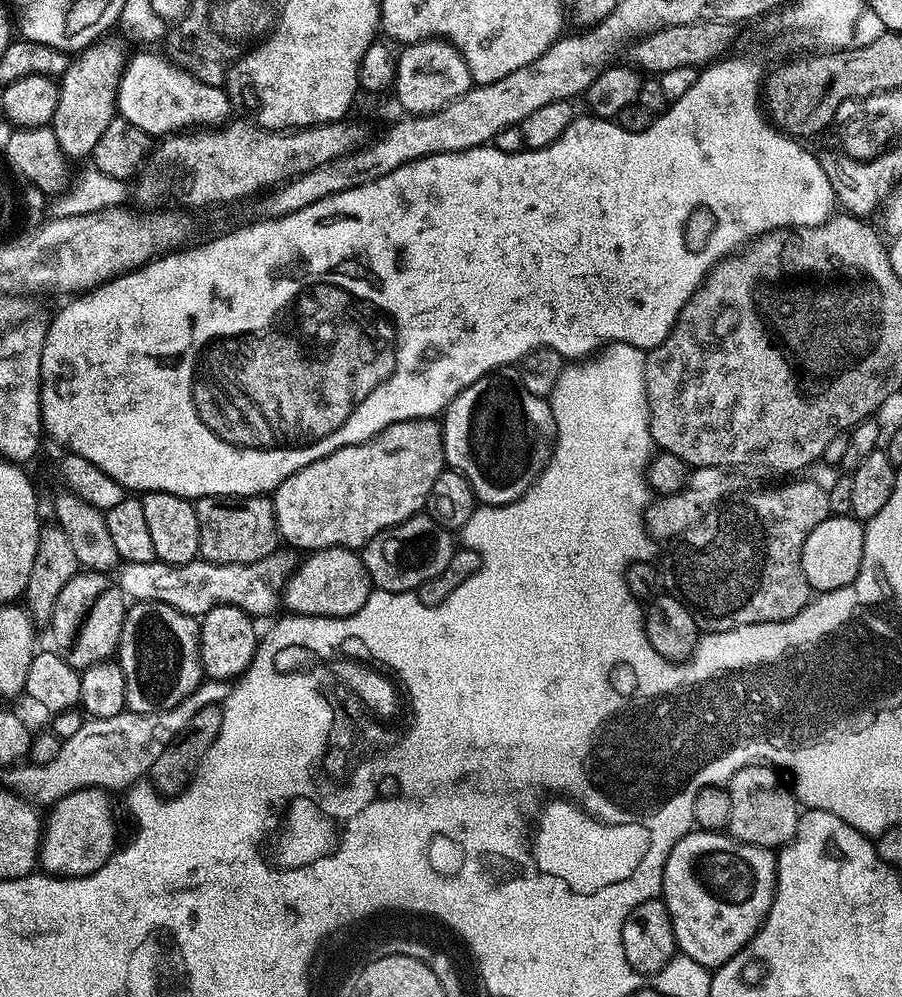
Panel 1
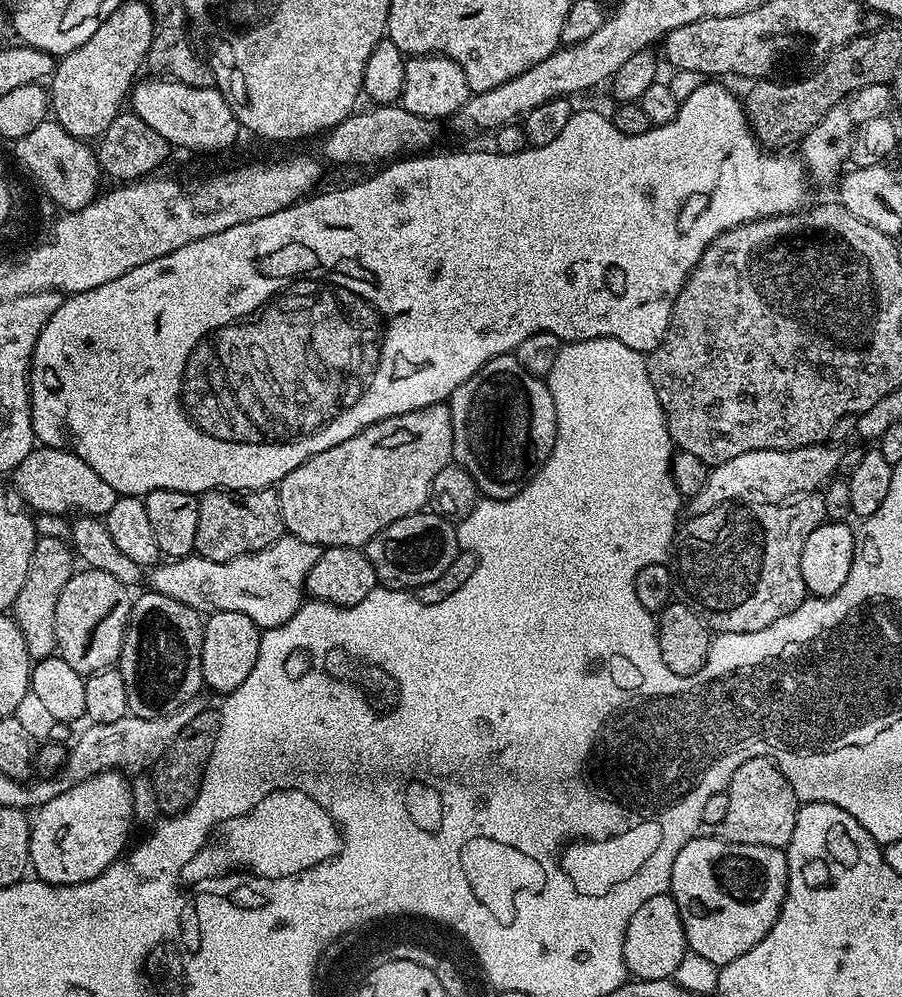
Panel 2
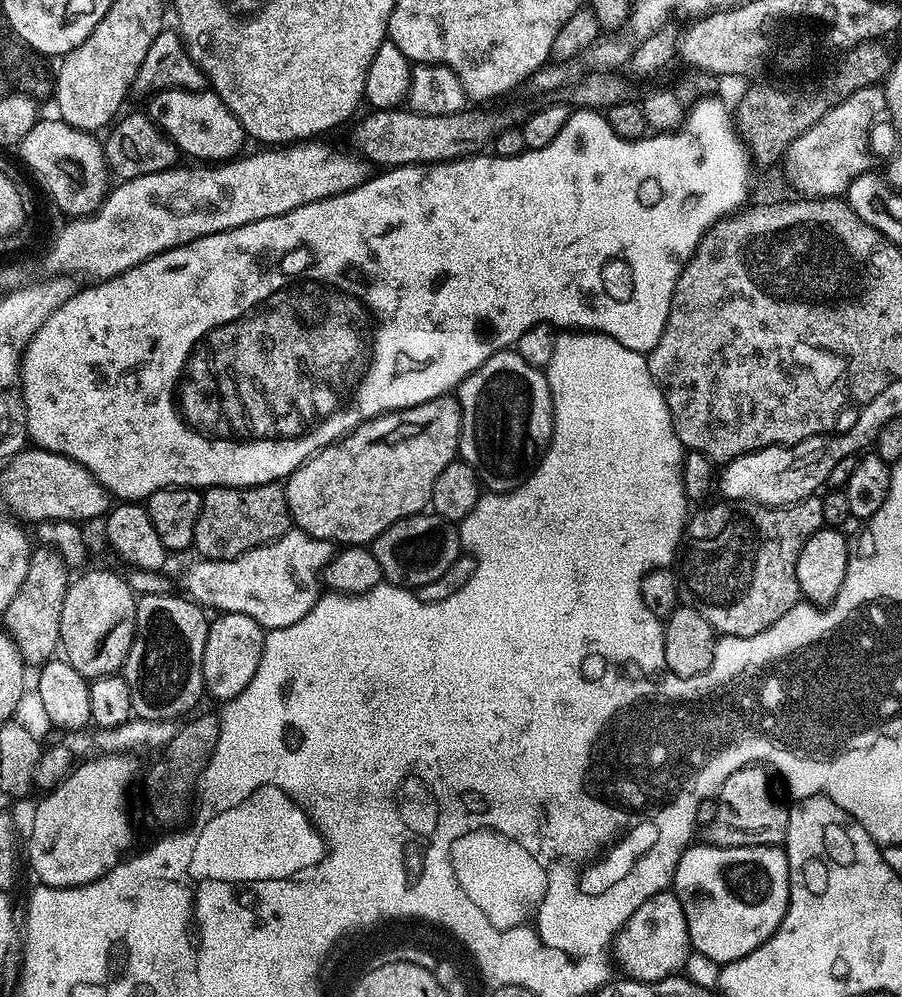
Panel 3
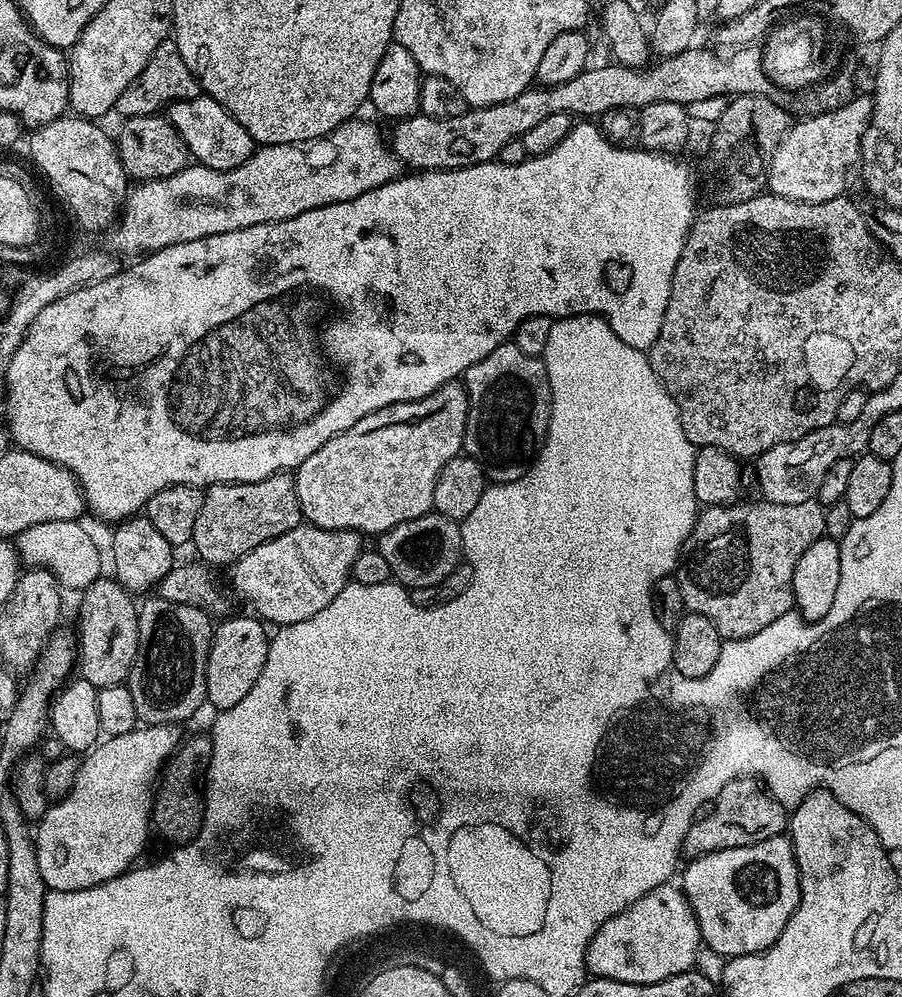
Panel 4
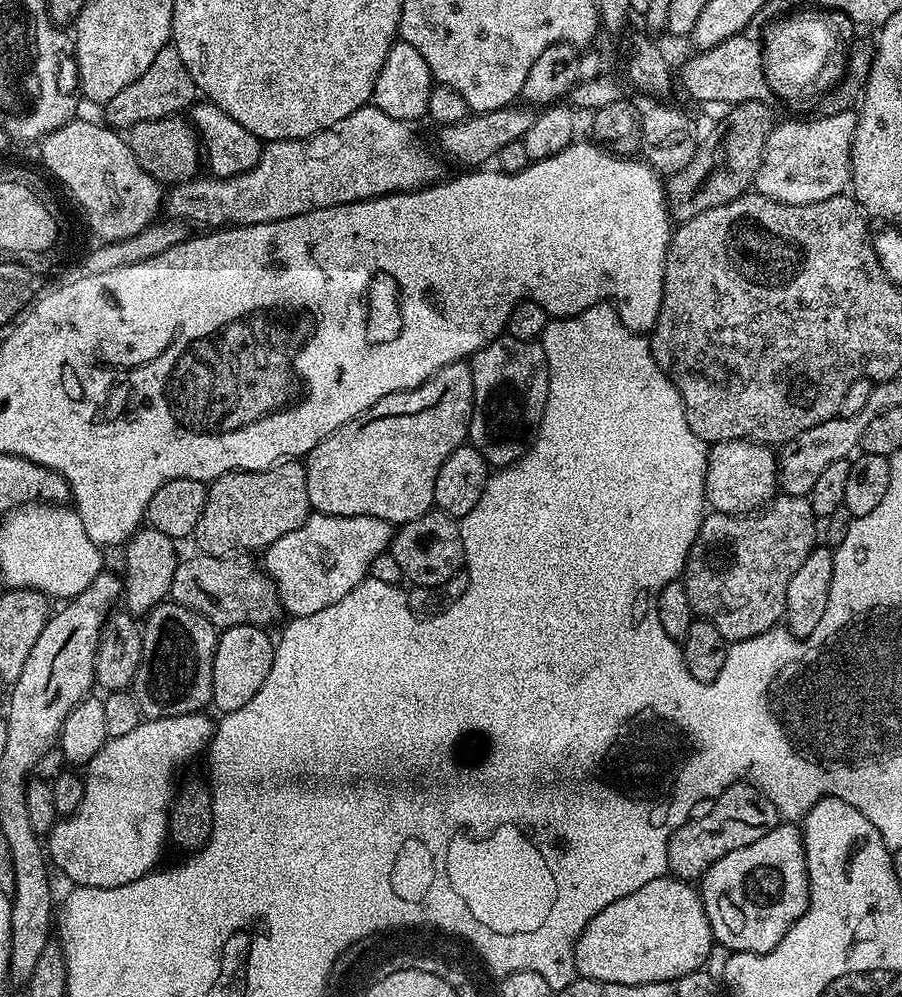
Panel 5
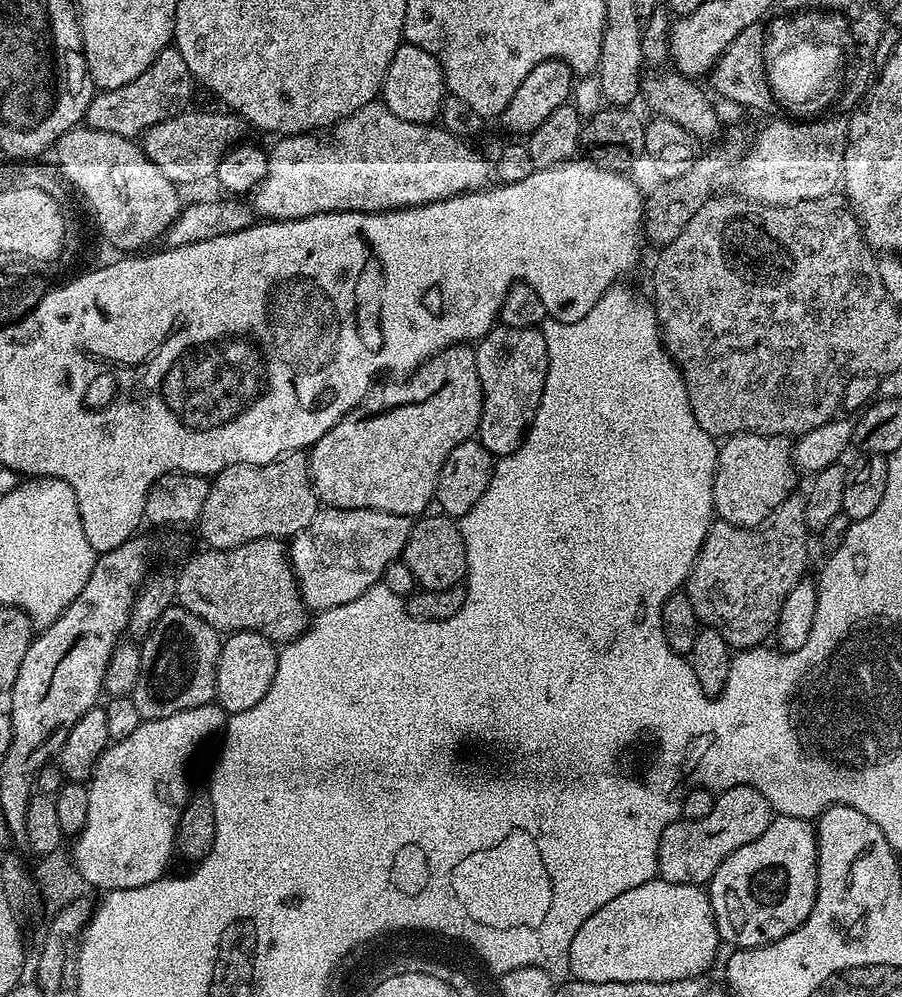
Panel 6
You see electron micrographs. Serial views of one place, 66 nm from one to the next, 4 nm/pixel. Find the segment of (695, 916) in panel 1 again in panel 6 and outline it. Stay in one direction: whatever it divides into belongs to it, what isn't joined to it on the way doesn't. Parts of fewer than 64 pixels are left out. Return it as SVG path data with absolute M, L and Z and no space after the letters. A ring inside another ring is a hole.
M777 815L754 842L738 846L714 870L706 891L723 943L739 950L778 942L806 922L816 901L815 827L802 818Z

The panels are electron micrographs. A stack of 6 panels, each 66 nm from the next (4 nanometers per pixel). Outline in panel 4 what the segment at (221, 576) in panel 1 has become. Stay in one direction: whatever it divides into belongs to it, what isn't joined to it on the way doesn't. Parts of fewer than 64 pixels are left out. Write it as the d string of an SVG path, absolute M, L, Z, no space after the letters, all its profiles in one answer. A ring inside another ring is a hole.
M302 522L294 530L241 556L230 570L232 586L271 625L284 627L314 618L350 582L352 567L362 550L360 540L362 536L358 532L326 530Z

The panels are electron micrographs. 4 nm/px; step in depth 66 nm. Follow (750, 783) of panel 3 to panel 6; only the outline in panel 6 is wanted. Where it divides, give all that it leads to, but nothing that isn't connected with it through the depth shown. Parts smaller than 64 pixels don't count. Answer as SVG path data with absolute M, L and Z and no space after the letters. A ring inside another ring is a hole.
M750 786L727 788L713 800L716 801L705 816L700 816L697 820L681 818L666 826L666 830L662 830L662 838L658 842L658 866L656 867L659 879L679 884L707 885L712 879L714 870L718 870L718 866L722 866L722 862L730 858L730 854L734 854L738 846L746 846L746 842L754 842L754 838L758 838L758 834L762 834L762 830L766 830L766 826L770 826L770 822L774 819L774 813L766 798Z

